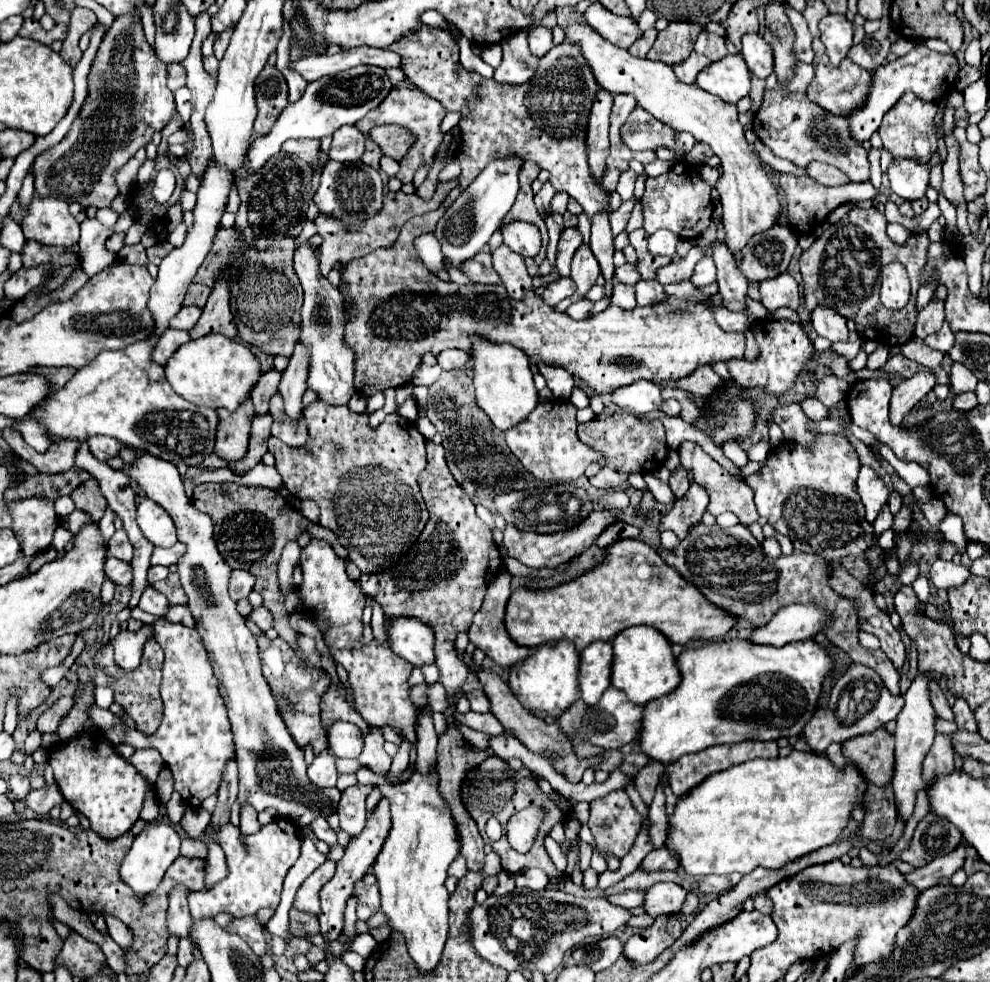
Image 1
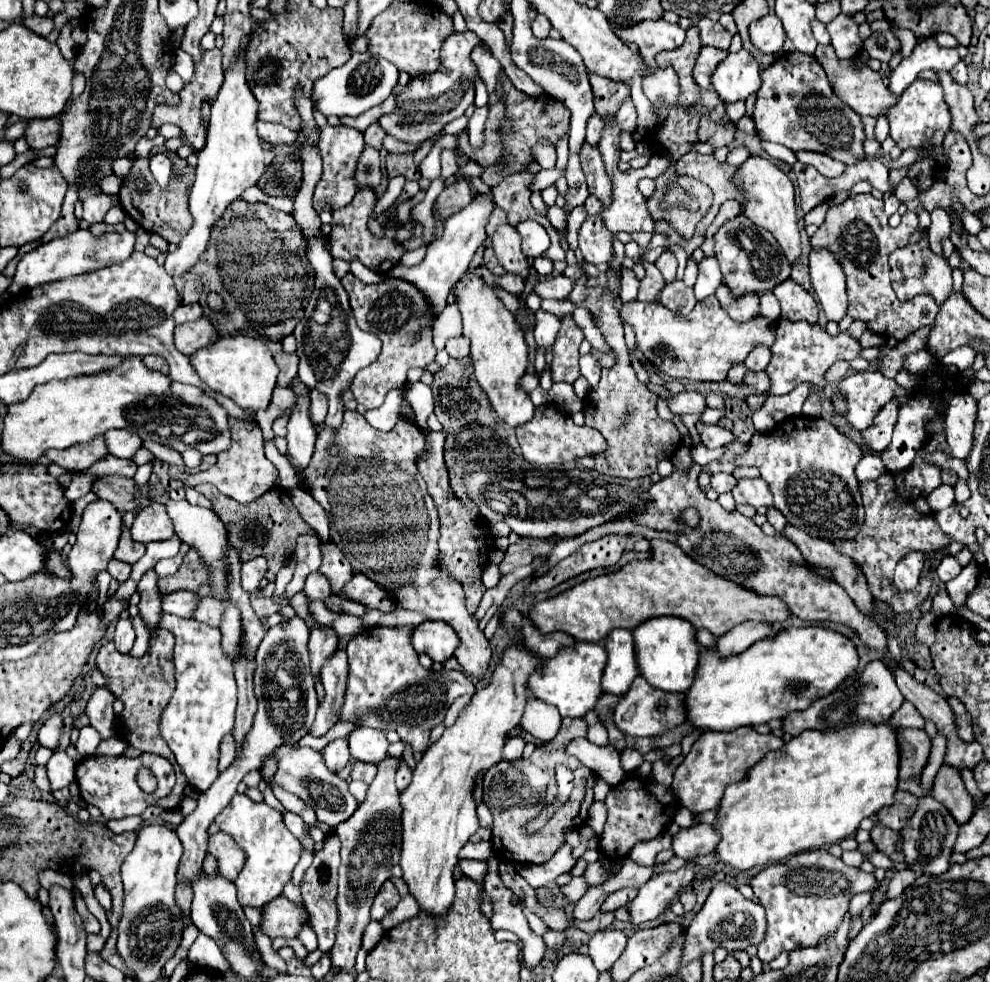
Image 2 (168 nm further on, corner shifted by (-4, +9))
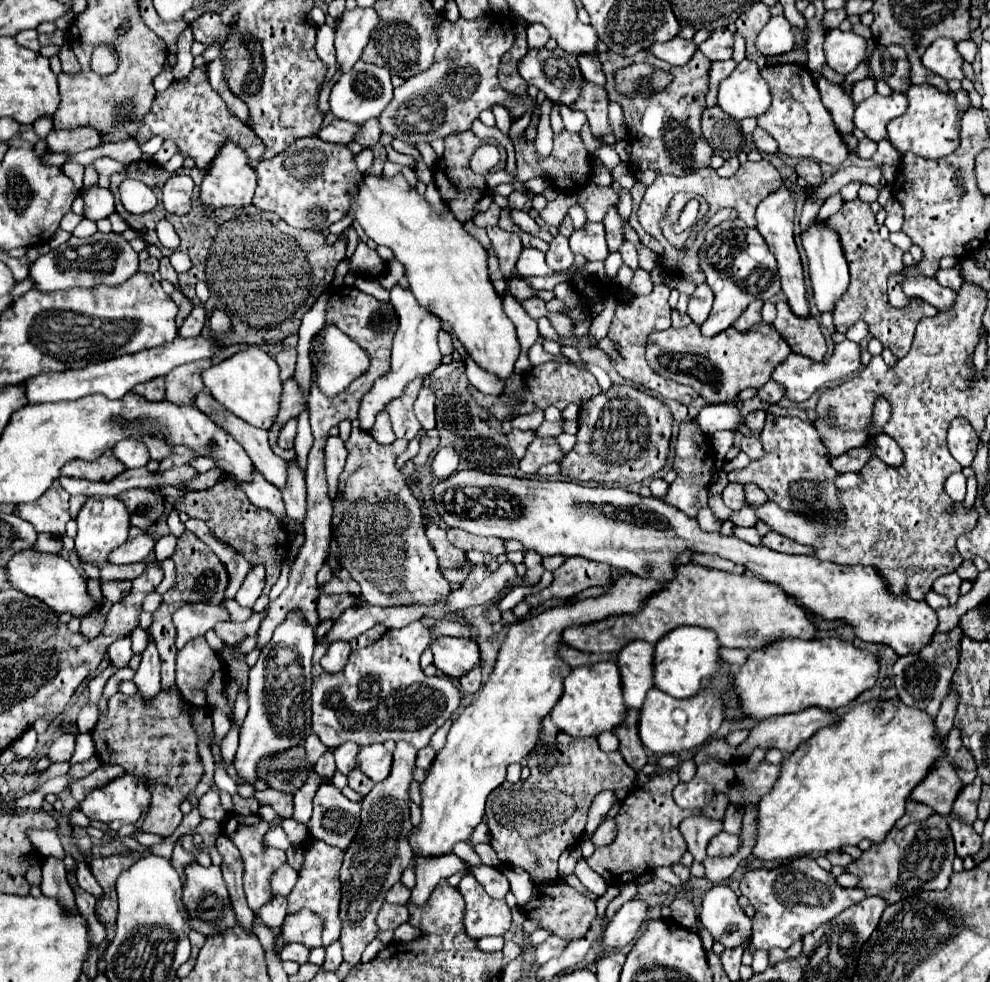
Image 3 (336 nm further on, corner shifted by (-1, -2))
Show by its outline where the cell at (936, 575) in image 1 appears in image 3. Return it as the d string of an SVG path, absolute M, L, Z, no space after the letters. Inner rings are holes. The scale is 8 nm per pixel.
M953 572L953 574L945 574L945 576L937 578L933 582L933 590L937 594L945 594L951 600L951 604L955 604L959 598L959 584L961 584L961 578Z

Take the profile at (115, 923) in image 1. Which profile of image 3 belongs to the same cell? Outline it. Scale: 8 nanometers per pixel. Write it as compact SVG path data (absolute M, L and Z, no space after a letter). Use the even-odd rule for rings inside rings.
M85 860L79 862L79 868L77 868L77 882L79 882L79 886L81 886L83 890L87 890L89 894L93 894L97 900L103 898L103 890L101 890L101 886L97 884L97 880L93 878L93 874L91 874L91 870L89 870L89 866L87 866Z

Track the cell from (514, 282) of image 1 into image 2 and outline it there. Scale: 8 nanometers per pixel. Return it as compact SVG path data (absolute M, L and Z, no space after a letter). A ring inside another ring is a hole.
M504 223L498 225L494 231L494 241L492 247L496 251L496 257L500 261L500 265L514 275L520 277L528 277L528 261L524 257L524 253L520 251L520 235L516 231L516 227Z

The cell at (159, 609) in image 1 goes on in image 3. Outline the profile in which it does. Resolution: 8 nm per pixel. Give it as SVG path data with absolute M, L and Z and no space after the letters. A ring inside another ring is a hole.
M203 602L183 604L181 608L173 612L173 624L177 630L175 646L181 648L189 640L203 636L207 630L211 630L221 620L229 620L229 612L225 608L209 606Z

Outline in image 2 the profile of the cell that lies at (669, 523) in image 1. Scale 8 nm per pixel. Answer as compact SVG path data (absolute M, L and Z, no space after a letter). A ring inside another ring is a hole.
M716 473L712 475L712 487L718 491L718 493L728 493L732 491L736 485L736 479L728 473Z

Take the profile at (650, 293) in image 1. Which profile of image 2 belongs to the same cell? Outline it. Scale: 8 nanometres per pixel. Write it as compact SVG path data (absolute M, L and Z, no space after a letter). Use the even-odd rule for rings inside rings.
M672 281L662 289L660 303L676 315L688 315L694 309L696 299L690 287L686 287L682 281Z

